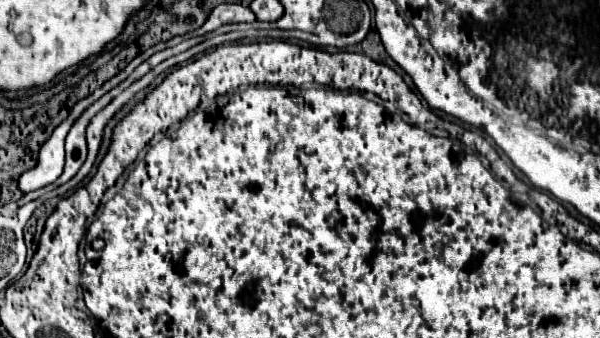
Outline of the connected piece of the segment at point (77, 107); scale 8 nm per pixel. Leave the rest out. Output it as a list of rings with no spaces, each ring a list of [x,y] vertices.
[[[96,91],[90,93],[88,97],[80,99],[74,103],[74,107],[70,109],[68,117],[54,129],[54,133],[50,135],[50,139],[42,145],[40,149],[40,157],[38,157],[38,165],[26,173],[20,175],[18,179],[18,189],[22,193],[28,193],[28,191],[36,191],[36,189],[42,189],[50,183],[54,183],[62,169],[64,169],[64,139],[68,135],[68,129],[72,127],[72,123],[78,119],[78,115],[90,105],[94,103],[98,97],[96,97]]]

